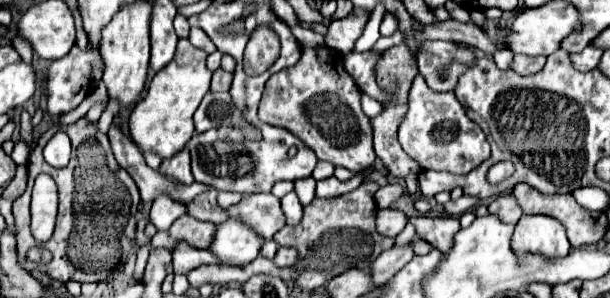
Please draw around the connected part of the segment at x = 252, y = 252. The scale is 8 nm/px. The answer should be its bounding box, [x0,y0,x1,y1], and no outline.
[209,220,263,266]

